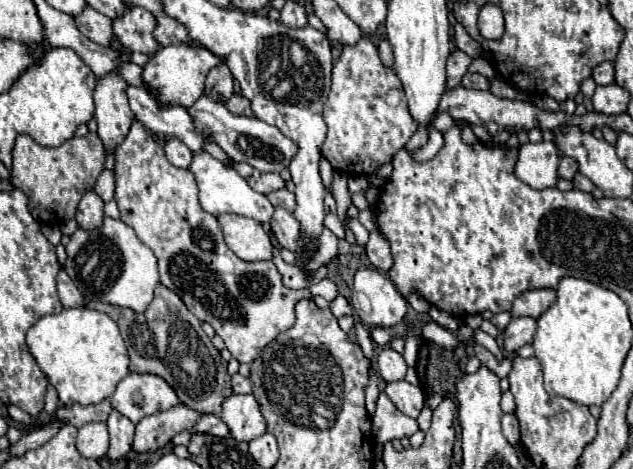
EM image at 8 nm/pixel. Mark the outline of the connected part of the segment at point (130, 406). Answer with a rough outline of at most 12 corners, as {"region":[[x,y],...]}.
{"region":[[128,374],[110,396],[134,424],[180,404],[156,374]]}

